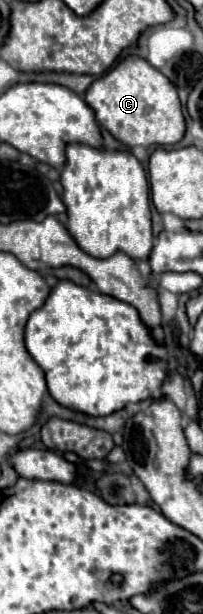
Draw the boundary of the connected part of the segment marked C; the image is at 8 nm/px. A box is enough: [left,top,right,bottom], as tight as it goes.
[85,57,185,147]

